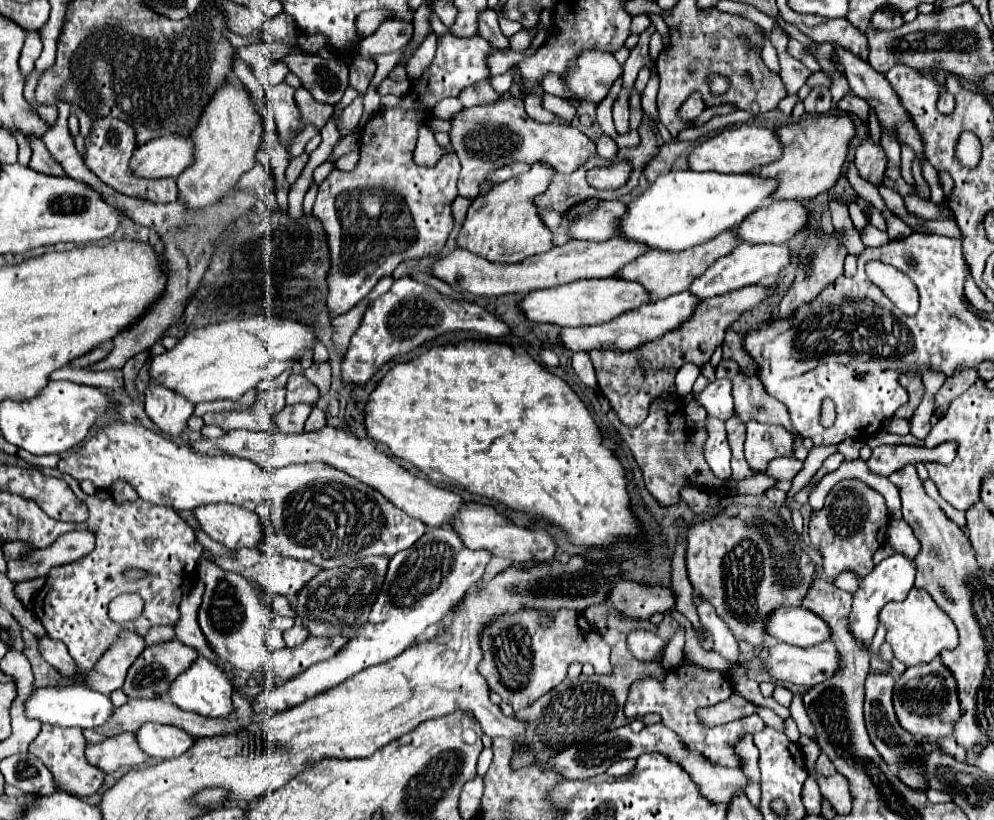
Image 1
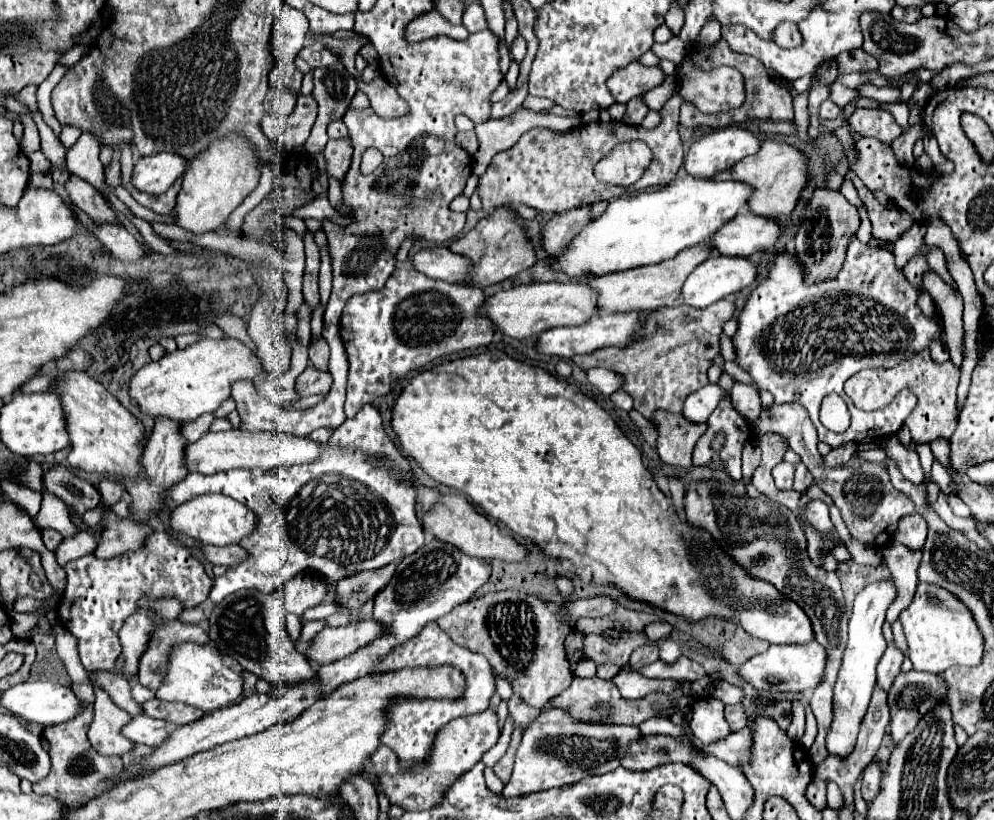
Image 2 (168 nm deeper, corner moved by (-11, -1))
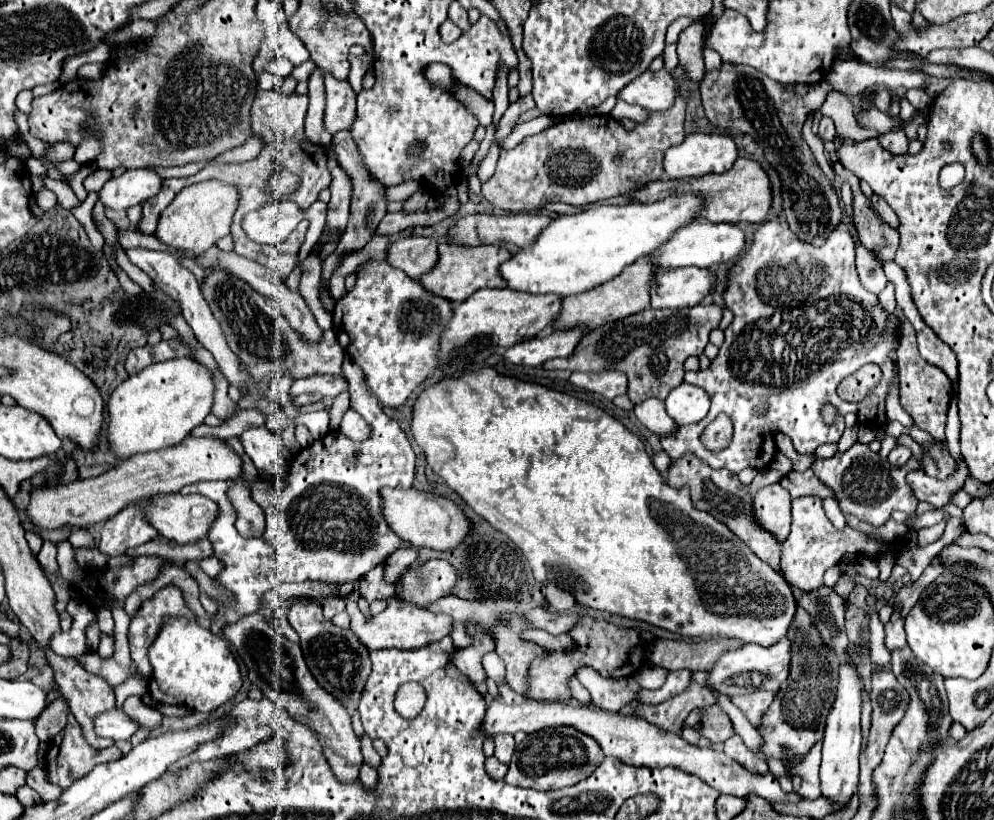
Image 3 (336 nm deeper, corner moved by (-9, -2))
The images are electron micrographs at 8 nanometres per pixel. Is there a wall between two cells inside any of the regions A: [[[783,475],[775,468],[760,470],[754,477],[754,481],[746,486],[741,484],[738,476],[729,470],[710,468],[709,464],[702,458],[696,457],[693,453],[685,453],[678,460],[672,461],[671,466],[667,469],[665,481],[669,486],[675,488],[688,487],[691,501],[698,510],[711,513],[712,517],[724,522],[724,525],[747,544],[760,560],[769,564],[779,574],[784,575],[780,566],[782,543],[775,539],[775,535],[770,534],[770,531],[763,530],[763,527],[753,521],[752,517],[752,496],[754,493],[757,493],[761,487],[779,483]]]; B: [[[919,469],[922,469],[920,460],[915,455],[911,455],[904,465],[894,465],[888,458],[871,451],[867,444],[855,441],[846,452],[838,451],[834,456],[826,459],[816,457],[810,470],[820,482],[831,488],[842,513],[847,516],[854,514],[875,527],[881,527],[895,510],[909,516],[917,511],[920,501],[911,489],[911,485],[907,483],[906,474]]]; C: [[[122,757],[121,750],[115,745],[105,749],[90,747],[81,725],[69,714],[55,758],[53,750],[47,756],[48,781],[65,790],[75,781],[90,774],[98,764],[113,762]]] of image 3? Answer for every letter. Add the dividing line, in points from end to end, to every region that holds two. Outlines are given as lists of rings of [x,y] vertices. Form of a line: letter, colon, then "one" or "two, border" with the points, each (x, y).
A: one
B: one
C: one

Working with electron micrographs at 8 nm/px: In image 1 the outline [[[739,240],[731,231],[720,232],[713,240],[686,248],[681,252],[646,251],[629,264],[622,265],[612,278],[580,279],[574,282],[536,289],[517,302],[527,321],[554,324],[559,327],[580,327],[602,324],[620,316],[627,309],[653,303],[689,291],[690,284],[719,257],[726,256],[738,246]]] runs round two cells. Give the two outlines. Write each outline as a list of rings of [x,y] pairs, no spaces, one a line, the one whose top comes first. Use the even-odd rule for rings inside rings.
[[[731,231],[720,232],[713,240],[703,244],[697,244],[693,248],[686,248],[681,252],[646,251],[641,256],[635,257],[629,264],[622,265],[613,279],[626,280],[627,283],[638,283],[646,291],[649,303],[662,300],[678,294],[678,292],[689,291],[690,284],[700,274],[704,273],[708,266],[714,264],[719,257],[726,256],[738,246],[739,240]]]
[[[613,278],[580,279],[574,282],[536,289],[528,292],[517,302],[527,321],[531,323],[554,324],[559,327],[580,327],[602,324],[620,316],[627,309],[649,303],[646,291],[638,283]]]

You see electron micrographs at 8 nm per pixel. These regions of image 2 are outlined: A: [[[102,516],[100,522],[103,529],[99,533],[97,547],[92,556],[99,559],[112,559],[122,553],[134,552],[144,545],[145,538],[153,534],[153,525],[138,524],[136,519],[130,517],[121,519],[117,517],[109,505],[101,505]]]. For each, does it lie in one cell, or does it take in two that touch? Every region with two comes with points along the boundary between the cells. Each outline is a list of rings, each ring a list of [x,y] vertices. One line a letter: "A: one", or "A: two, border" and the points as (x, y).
A: one

